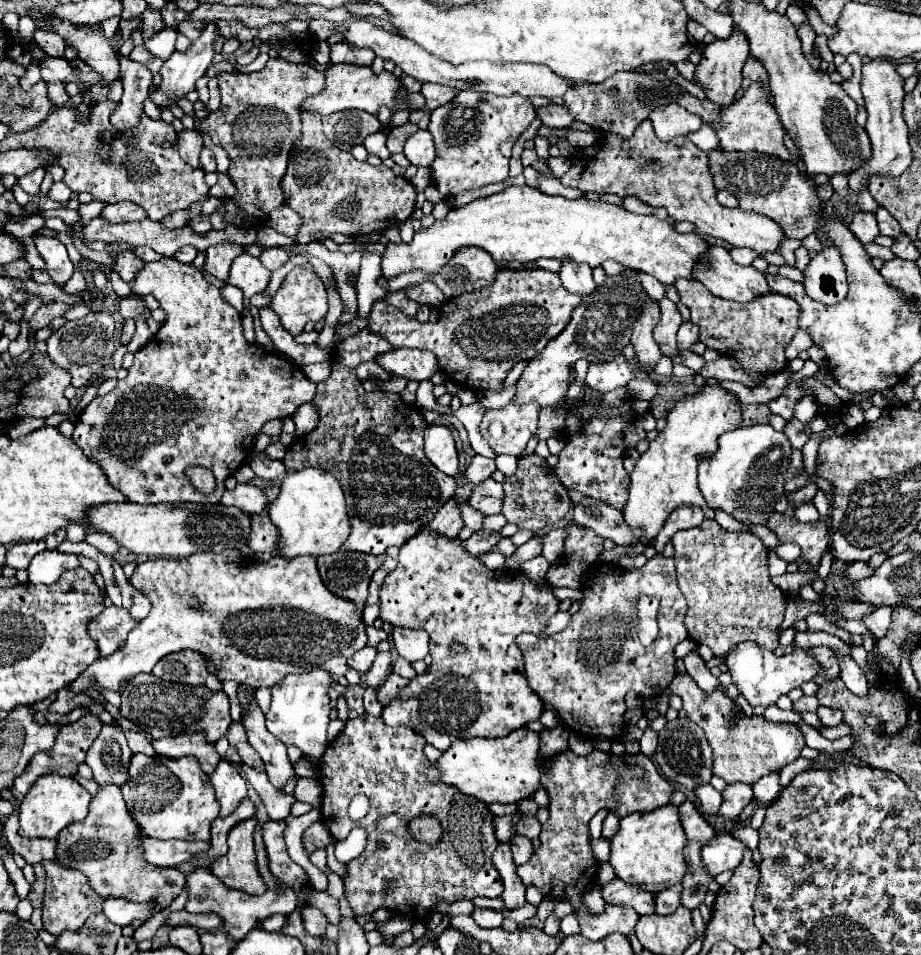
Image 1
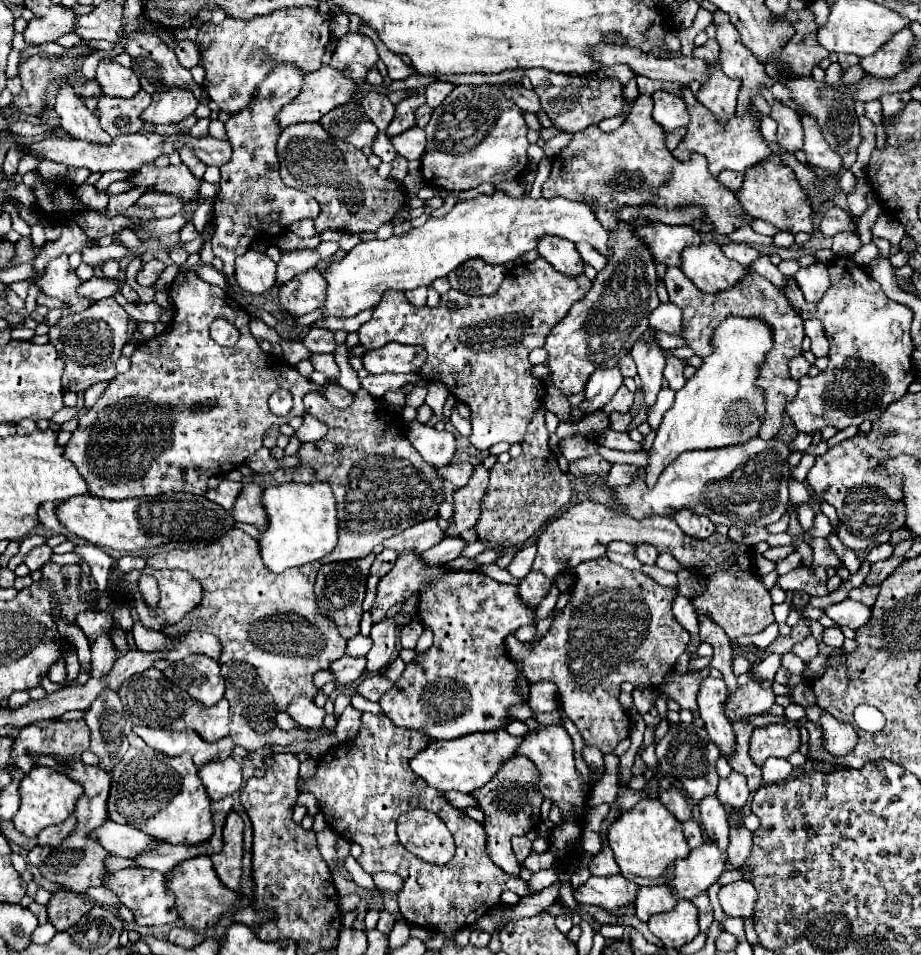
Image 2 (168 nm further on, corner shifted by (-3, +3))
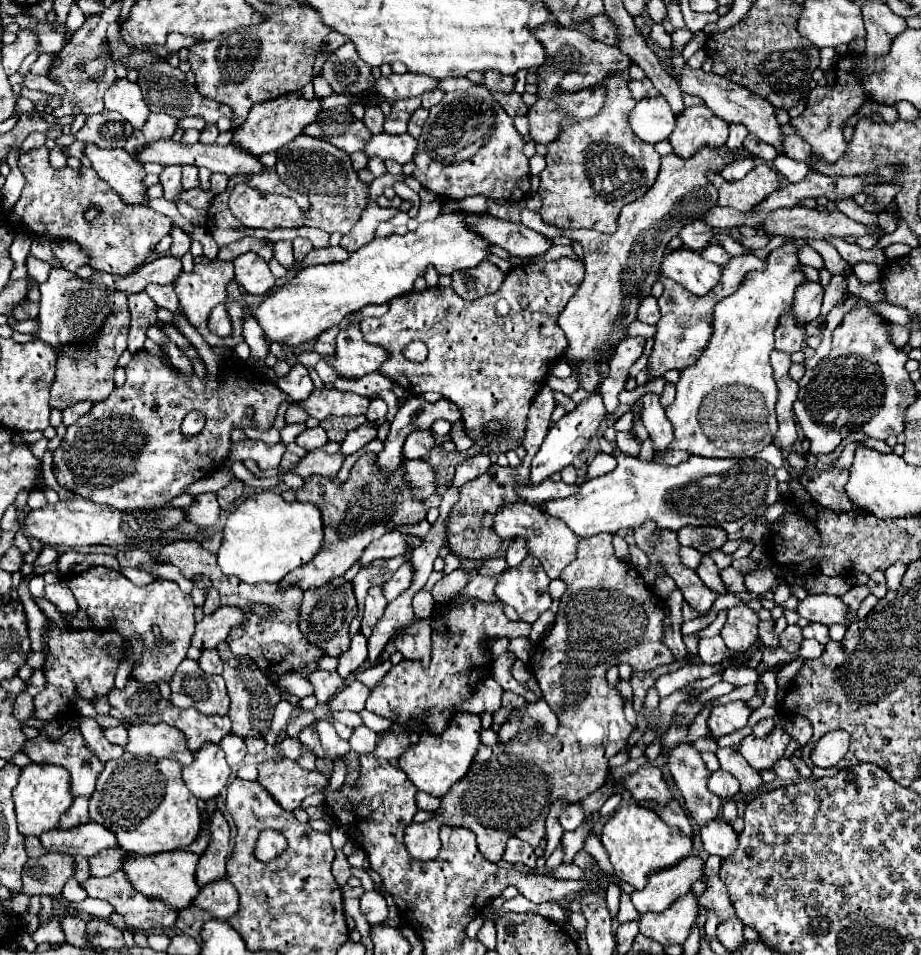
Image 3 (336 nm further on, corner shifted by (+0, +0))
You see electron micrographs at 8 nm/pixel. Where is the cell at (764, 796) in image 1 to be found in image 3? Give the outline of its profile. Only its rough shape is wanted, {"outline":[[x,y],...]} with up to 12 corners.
{"outline":[[779,759],[773,771],[783,781],[797,781],[801,775],[791,759]]}

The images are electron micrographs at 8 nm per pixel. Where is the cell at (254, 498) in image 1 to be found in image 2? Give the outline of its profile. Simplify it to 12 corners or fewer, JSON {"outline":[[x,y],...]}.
{"outline":[[222,480],[206,494],[208,500],[234,508],[242,482]]}

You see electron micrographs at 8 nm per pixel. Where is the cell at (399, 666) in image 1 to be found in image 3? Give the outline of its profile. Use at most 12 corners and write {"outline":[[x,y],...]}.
{"outline":[[391,661],[359,671],[355,679],[373,689],[389,669]]}

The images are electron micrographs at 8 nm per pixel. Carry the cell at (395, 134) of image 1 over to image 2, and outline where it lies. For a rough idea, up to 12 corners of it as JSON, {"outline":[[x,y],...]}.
{"outline":[[422,94],[396,106],[396,116],[386,134],[398,136],[416,124],[414,112],[422,106]]}

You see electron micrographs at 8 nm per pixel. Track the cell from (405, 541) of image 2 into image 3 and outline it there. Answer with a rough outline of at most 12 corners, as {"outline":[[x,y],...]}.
{"outline":[[389,531],[365,547],[357,563],[367,567],[375,559],[407,555],[403,535]]}

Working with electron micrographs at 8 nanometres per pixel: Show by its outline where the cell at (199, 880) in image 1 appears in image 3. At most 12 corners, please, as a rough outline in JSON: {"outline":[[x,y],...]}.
{"outline":[[191,851],[127,853],[133,889],[185,909],[199,887]]}

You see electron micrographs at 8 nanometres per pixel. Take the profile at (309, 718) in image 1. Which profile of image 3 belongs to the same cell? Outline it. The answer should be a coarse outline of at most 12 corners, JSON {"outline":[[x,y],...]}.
{"outline":[[303,727],[299,741],[309,745],[317,757],[327,757],[319,735]]}

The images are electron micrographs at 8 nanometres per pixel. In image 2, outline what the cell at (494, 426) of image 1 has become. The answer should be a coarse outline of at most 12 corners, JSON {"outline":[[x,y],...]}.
{"outline":[[538,258],[438,308],[384,292],[360,344],[418,344],[472,410],[470,442],[520,444],[546,384],[528,354],[590,280]]}

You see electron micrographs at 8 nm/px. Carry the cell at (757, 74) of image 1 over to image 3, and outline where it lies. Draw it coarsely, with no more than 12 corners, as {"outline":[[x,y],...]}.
{"outline":[[787,135],[783,147],[795,161],[811,157],[811,147],[797,135]]}

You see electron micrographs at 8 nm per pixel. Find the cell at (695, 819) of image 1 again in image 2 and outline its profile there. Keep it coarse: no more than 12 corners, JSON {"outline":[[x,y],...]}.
{"outline":[[660,790],[662,802],[680,822],[692,808],[680,790]]}

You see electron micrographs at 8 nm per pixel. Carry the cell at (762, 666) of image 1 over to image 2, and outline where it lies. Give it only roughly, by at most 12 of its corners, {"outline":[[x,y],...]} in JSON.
{"outline":[[752,676],[726,700],[730,720],[770,710],[774,690]]}

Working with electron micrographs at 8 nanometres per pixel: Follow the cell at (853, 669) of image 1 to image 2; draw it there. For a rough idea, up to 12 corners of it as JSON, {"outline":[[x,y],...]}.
{"outline":[[838,628],[824,630],[824,644],[836,648],[840,656],[844,650],[844,634]]}

